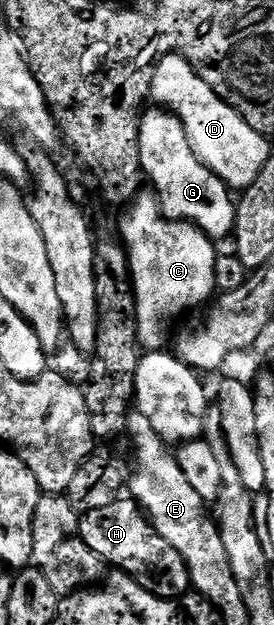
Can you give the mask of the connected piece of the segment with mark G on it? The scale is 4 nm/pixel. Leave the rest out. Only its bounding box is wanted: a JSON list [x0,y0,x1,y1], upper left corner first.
[138,108,237,239]

